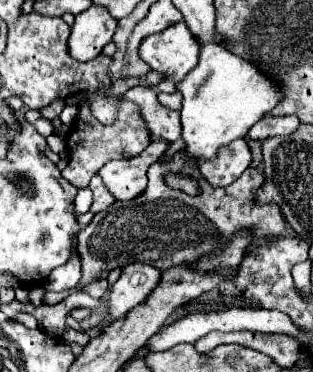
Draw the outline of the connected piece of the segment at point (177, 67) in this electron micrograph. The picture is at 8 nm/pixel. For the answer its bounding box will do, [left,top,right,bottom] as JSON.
[141,22,201,92]

